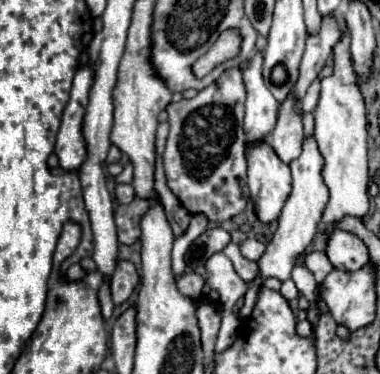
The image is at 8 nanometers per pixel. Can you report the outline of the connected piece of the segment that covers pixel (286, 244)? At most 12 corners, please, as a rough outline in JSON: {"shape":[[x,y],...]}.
{"shape":[[314,137],[290,163],[292,193],[238,309],[264,279],[286,281],[314,239],[328,189]]}

